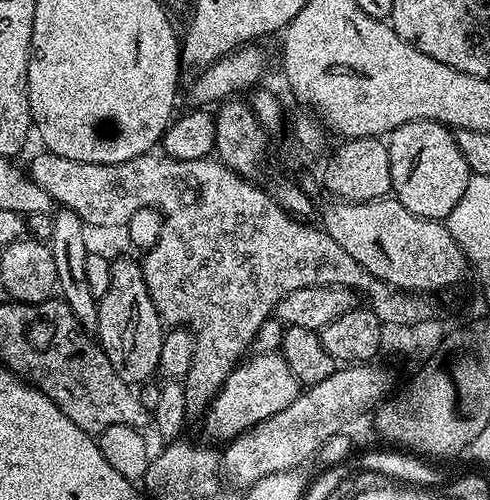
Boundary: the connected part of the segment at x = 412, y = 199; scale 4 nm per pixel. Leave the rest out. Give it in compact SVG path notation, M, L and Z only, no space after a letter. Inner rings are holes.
M410 122L392 130L386 139L391 173L391 194L422 218L446 220L457 208L472 172L457 148L454 133L441 122Z

